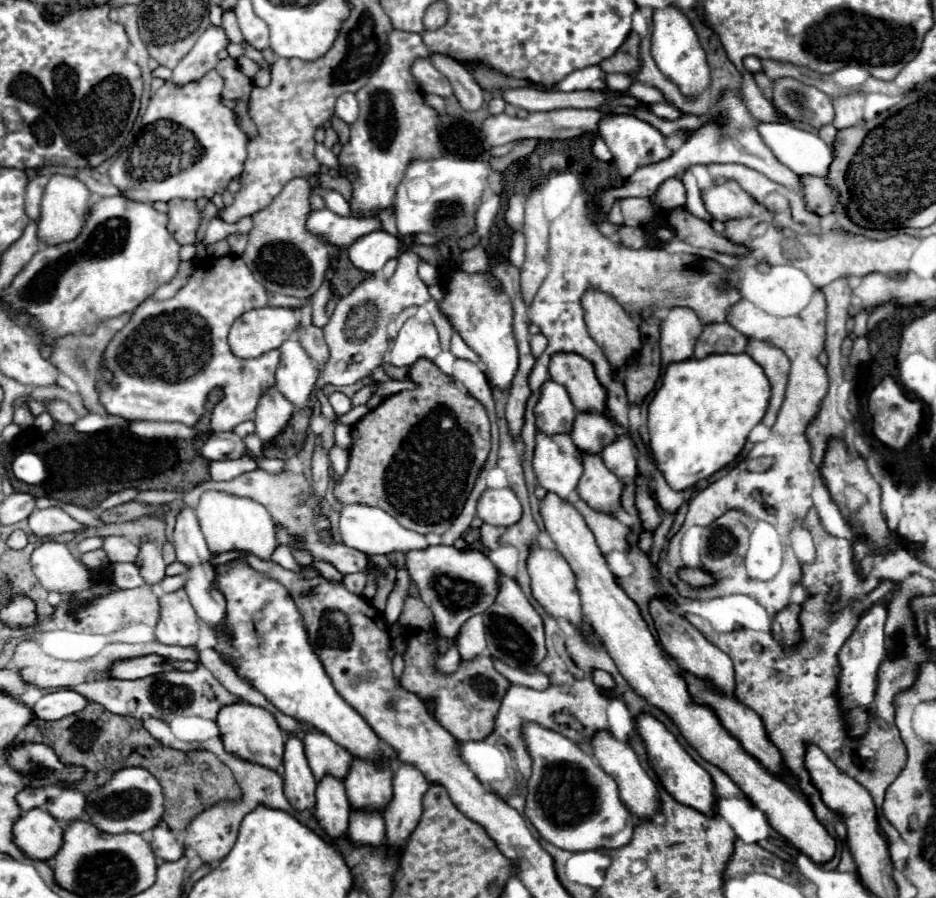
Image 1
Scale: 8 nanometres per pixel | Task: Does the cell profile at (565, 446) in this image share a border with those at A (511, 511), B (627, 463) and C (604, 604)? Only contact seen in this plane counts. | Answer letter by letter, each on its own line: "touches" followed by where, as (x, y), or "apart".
A: apart
B: apart
C: touches (558, 495)

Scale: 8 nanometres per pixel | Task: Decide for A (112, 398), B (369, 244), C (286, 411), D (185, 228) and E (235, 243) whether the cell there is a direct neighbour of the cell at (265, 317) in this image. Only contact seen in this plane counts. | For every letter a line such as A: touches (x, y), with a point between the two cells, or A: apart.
A: touches (229, 332)
B: apart
C: apart
D: apart
E: apart

